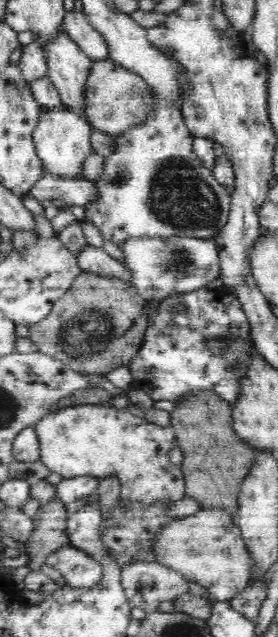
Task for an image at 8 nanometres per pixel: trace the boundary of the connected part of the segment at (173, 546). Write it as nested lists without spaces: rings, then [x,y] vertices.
[[[222,508],[199,510],[193,515],[170,520],[156,539],[156,556],[159,564],[208,589],[219,602],[232,600],[244,593],[254,580],[260,580],[261,570],[257,569],[244,538],[240,537],[236,519],[232,520]]]

